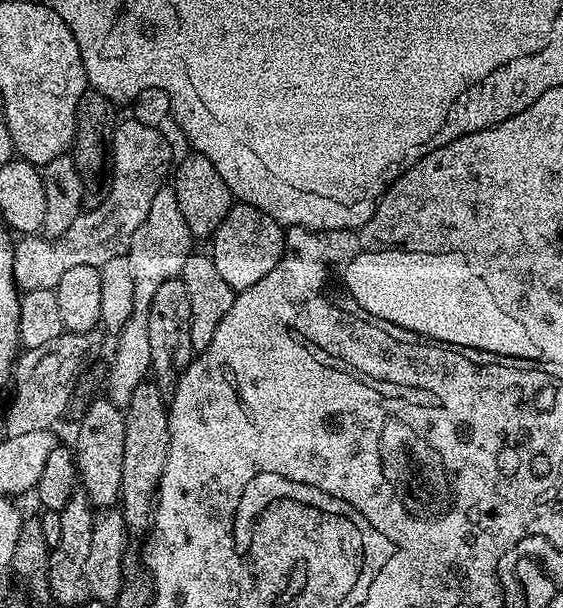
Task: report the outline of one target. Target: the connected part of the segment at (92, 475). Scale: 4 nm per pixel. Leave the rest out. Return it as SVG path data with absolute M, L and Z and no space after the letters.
M99 398L86 408L78 424L78 437L72 443L74 461L78 464L78 478L81 491L86 493L95 509L113 508L122 494L124 474L124 422L126 414L111 400Z

